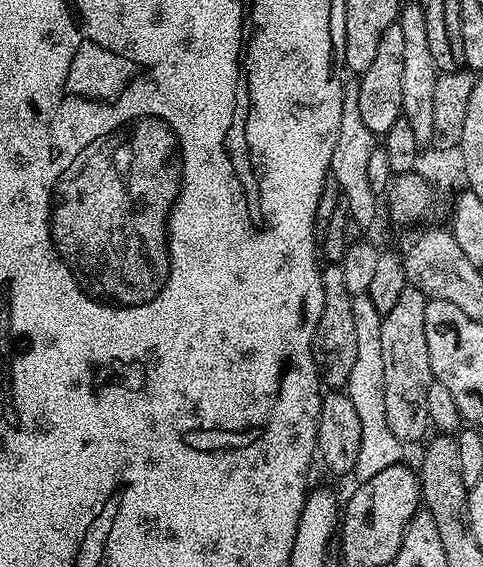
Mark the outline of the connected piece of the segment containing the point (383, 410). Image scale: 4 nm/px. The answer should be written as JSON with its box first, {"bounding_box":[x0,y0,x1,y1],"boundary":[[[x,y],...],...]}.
{"bounding_box":[347,294,403,481],"boundary":[[[366,294],[363,296],[354,296],[353,309],[355,310],[355,339],[356,353],[355,366],[351,370],[351,378],[347,385],[347,391],[351,402],[355,406],[355,411],[359,414],[359,427],[362,431],[359,434],[359,456],[355,458],[355,466],[352,475],[358,481],[370,480],[375,478],[375,474],[380,474],[387,470],[387,466],[395,466],[402,463],[401,451],[403,445],[395,434],[391,434],[391,426],[387,426],[387,402],[383,402],[383,334],[381,333],[381,315],[379,310],[375,310],[371,298]]]}

